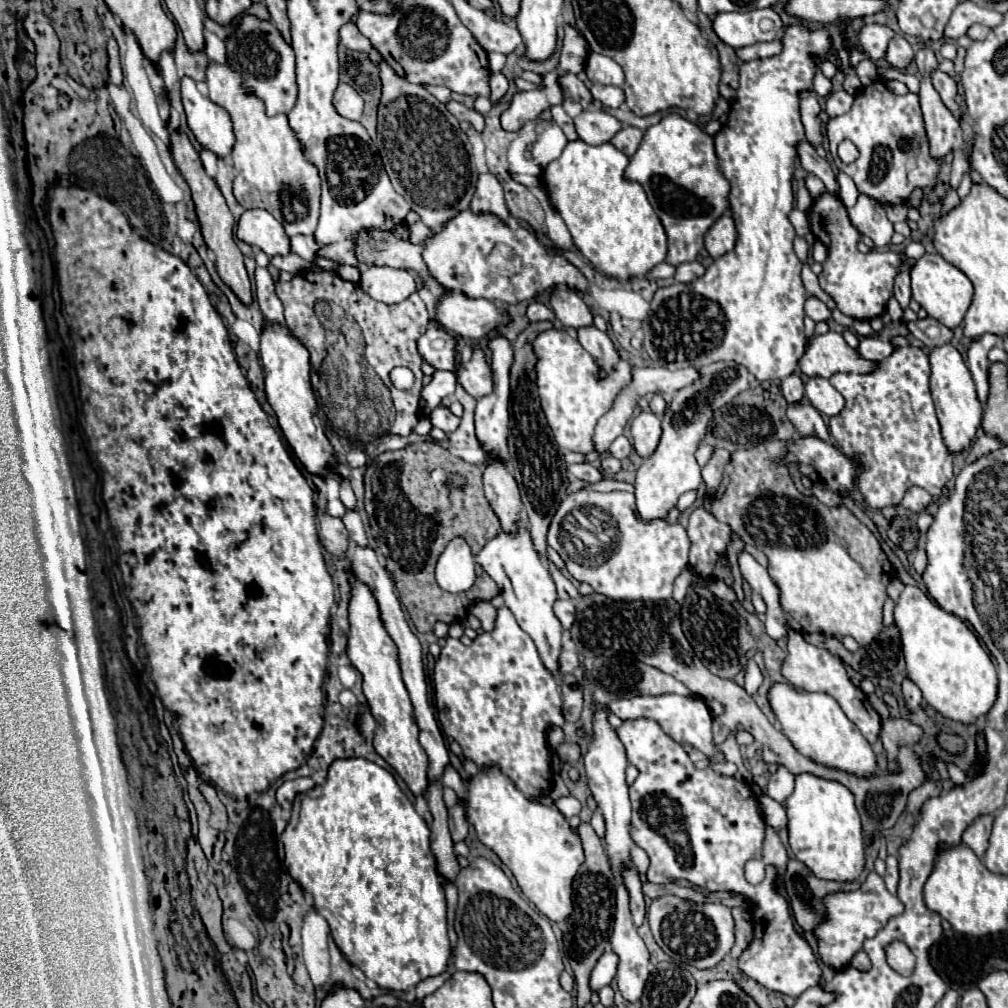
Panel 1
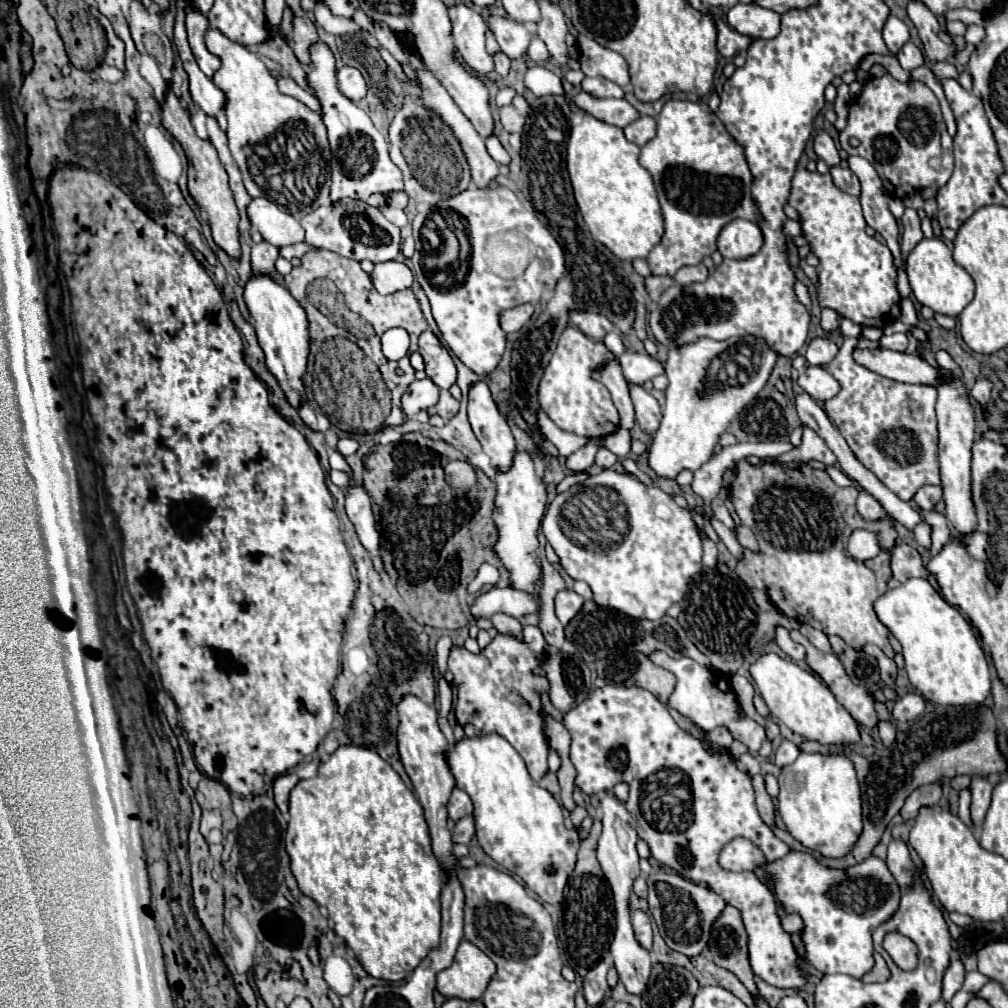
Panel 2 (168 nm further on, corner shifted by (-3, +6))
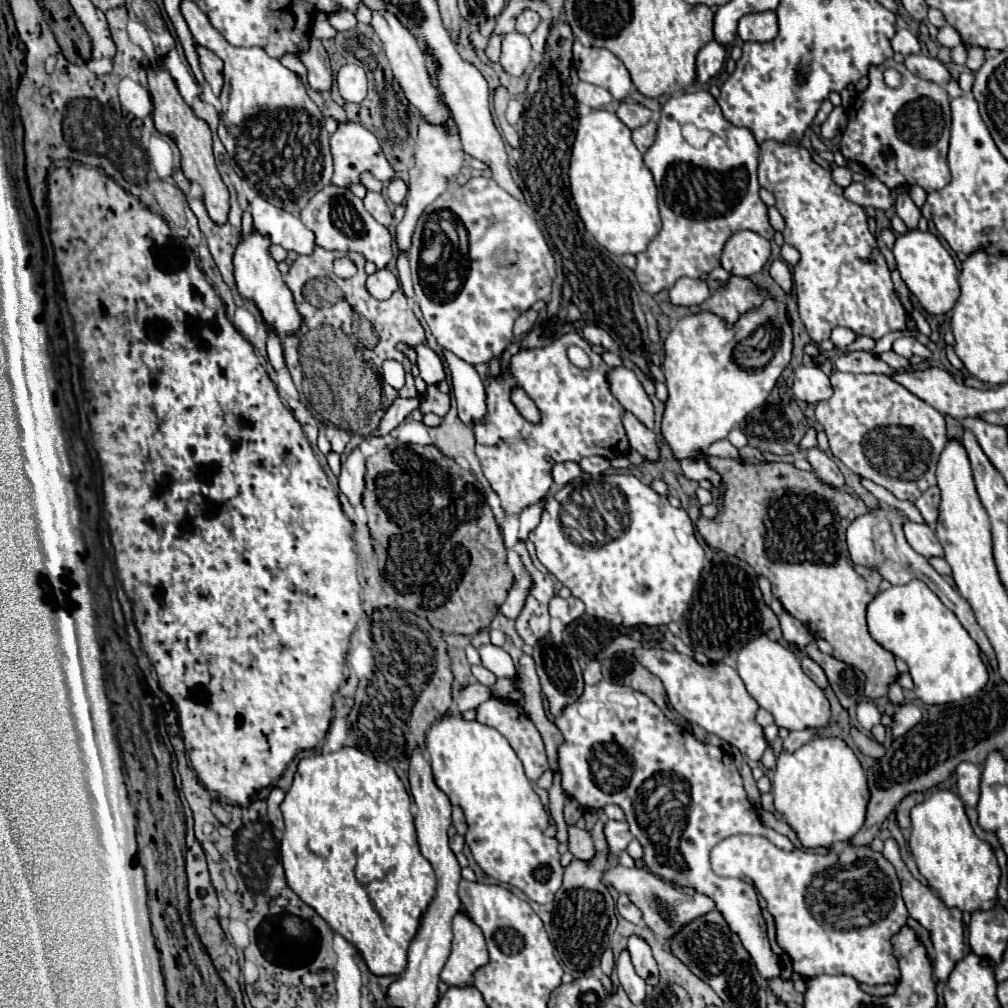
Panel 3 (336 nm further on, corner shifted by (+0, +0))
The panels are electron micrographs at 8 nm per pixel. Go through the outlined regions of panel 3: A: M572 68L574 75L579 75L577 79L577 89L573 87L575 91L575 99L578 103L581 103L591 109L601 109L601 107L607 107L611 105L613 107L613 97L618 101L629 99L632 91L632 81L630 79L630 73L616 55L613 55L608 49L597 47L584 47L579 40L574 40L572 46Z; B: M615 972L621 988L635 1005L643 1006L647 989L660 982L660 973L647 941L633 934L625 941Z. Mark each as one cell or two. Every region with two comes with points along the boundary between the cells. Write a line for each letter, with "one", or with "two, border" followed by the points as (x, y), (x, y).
A: two, border (577, 81), (585, 80), (602, 86), (613, 96)
B: two, border (625, 946), (630, 955), (634, 970), (649, 986)

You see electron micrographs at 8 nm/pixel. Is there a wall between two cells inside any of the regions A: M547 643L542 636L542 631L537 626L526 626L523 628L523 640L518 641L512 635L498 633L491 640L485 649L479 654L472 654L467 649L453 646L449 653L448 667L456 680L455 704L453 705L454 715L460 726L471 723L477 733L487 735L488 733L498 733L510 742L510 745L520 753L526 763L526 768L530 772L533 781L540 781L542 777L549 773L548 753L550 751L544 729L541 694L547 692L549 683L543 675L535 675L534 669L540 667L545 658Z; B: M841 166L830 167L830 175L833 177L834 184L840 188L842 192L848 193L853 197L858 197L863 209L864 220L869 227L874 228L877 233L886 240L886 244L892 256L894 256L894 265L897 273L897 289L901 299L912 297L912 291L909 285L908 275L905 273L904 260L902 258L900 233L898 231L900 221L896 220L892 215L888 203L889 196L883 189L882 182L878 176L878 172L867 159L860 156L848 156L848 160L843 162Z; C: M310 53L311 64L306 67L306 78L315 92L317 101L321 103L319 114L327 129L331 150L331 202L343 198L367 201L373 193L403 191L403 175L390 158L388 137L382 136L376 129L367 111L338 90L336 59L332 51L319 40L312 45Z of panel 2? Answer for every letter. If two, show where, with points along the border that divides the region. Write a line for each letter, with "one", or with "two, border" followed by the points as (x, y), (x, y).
A: one
B: two, border (843, 164), (857, 177), (860, 186), (859, 197)
C: one

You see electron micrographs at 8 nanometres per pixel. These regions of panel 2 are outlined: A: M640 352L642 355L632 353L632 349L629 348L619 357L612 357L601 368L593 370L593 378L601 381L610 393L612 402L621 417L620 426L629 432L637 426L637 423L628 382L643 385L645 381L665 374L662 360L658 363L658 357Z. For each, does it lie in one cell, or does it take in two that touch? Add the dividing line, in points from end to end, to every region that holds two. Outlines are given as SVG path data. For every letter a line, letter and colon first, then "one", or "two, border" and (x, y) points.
A: two, border (617, 357), (618, 366), (627, 382)

